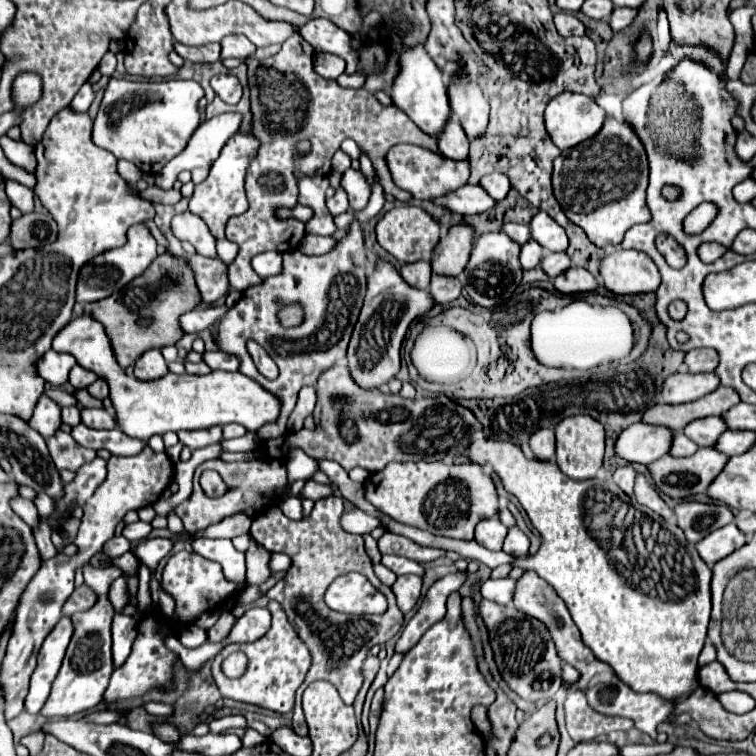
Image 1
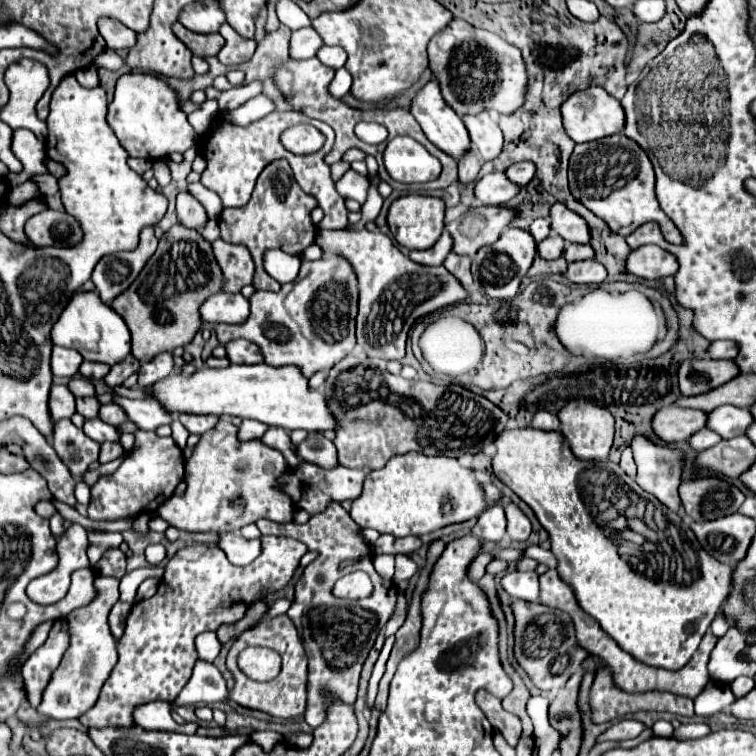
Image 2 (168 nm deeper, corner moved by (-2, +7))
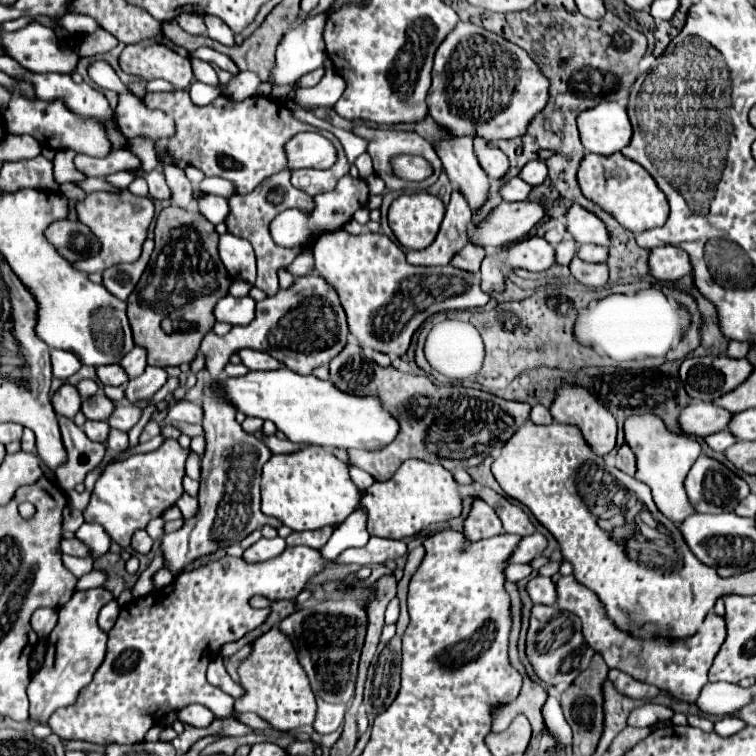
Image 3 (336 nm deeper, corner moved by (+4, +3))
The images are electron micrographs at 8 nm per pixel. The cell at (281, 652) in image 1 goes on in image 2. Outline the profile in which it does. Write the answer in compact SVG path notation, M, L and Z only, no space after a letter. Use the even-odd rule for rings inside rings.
M281 614L275 618L267 616L259 624L255 624L247 632L243 632L229 650L227 668L235 676L235 688L231 690L229 698L233 702L237 702L239 706L245 706L249 710L259 710L259 712L265 712L273 718L283 718L283 720L291 720L291 718L305 714L305 706L307 706L307 656L305 656L301 638L297 634L297 628L293 626L293 622L289 620L287 614ZM247 646L265 646L265 648L277 650L283 658L283 666L281 666L279 676L269 680L269 682L257 682L257 680L247 678L237 666L237 656Z

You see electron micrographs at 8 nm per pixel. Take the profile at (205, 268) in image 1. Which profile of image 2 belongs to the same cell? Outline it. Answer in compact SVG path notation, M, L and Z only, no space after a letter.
M217 238L213 242L213 252L225 274L225 286L223 286L225 292L239 292L243 286L253 284L255 264L247 246L229 244Z

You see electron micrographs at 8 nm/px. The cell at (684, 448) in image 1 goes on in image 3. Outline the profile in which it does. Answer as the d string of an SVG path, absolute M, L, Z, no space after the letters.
M721 430L721 432L715 432L715 434L709 434L705 438L705 444L715 450L715 452L725 452L731 444L735 444L737 438L733 434L727 434L727 430Z

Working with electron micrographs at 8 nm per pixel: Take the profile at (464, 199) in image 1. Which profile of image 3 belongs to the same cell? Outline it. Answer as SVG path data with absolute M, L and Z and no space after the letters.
M511 178L509 182L505 182L499 188L499 196L507 202L517 202L517 200L525 200L529 190L531 190L531 186L525 184L521 178Z

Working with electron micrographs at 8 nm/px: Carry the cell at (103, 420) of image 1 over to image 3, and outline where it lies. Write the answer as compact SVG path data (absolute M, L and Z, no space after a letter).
M117 404L111 418L107 420L107 424L111 428L117 428L117 430L123 430L123 432L129 432L141 418L141 410L137 406L121 406Z

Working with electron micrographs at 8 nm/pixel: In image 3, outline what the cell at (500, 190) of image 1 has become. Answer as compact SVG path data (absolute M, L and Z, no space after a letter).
M527 162L519 176L529 184L529 186L539 186L547 178L547 166L543 162Z

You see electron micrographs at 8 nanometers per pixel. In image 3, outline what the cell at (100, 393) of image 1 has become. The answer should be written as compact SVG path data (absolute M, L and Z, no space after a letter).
M135 346L119 364L123 366L123 370L127 370L127 378L137 378L139 374L143 374L147 362L145 362L145 350Z

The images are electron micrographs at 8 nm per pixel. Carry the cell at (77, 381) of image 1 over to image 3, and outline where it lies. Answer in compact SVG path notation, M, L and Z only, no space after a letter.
M109 364L109 366L99 366L97 368L97 378L107 386L121 386L127 384L127 376L119 364Z

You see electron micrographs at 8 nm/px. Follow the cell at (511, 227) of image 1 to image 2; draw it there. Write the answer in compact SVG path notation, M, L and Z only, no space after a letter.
M543 218L535 220L535 222L531 224L529 232L531 232L531 234L537 238L537 242L545 240L545 238L551 234L551 220L543 220Z

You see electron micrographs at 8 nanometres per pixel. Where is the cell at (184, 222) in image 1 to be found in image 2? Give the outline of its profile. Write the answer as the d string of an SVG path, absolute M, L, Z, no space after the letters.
M179 190L177 194L177 216L183 226L197 228L197 230L201 230L207 222L205 208L187 190Z

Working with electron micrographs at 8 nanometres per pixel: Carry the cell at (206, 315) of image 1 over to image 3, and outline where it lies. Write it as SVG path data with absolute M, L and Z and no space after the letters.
M227 294L217 302L213 314L217 322L227 322L231 326L247 326L255 316L255 300L249 296L233 298Z

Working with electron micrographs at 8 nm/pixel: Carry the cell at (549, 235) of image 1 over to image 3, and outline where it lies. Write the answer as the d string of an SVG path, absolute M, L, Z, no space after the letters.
M573 204L567 210L565 218L567 218L567 232L575 238L575 242L579 244L587 242L587 244L599 244L599 246L609 244L605 224L595 214L581 208L579 204Z

